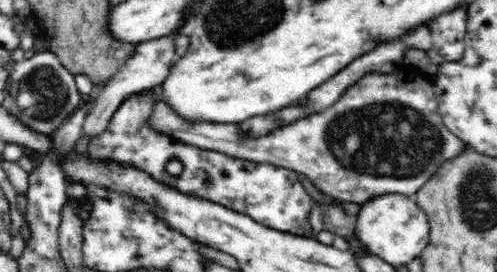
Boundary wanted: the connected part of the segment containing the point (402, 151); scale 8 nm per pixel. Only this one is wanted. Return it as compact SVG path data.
M400 73L368 74L348 87L332 106L312 114L308 120L299 119L296 128L290 124L256 139L242 132L239 124L206 124L181 118L162 101L154 103L147 122L156 132L167 134L184 145L217 151L242 160L274 164L305 174L320 192L332 196L338 202L349 201L359 205L380 194L414 197L446 160L456 158L466 148L465 143L444 124L431 79L419 76L417 80L408 82Z

